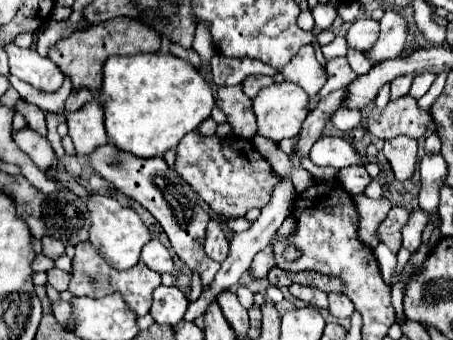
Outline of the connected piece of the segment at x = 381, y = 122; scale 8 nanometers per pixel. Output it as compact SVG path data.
M404 95L396 101L390 101L384 109L374 107L368 117L366 129L353 129L350 133L355 138L363 136L365 132L378 137L378 139L392 139L396 135L408 135L420 139L426 135L426 129L432 121L430 111L420 109L418 101L410 95Z

